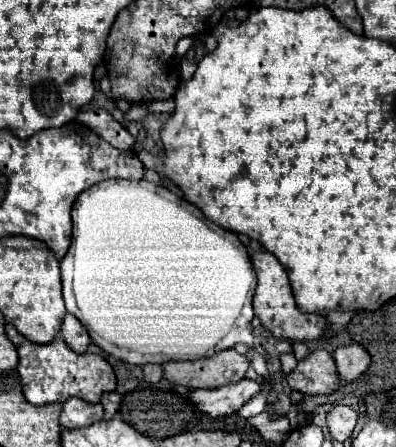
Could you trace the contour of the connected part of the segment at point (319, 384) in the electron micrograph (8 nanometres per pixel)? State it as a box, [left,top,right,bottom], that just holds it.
[287,349,341,395]

